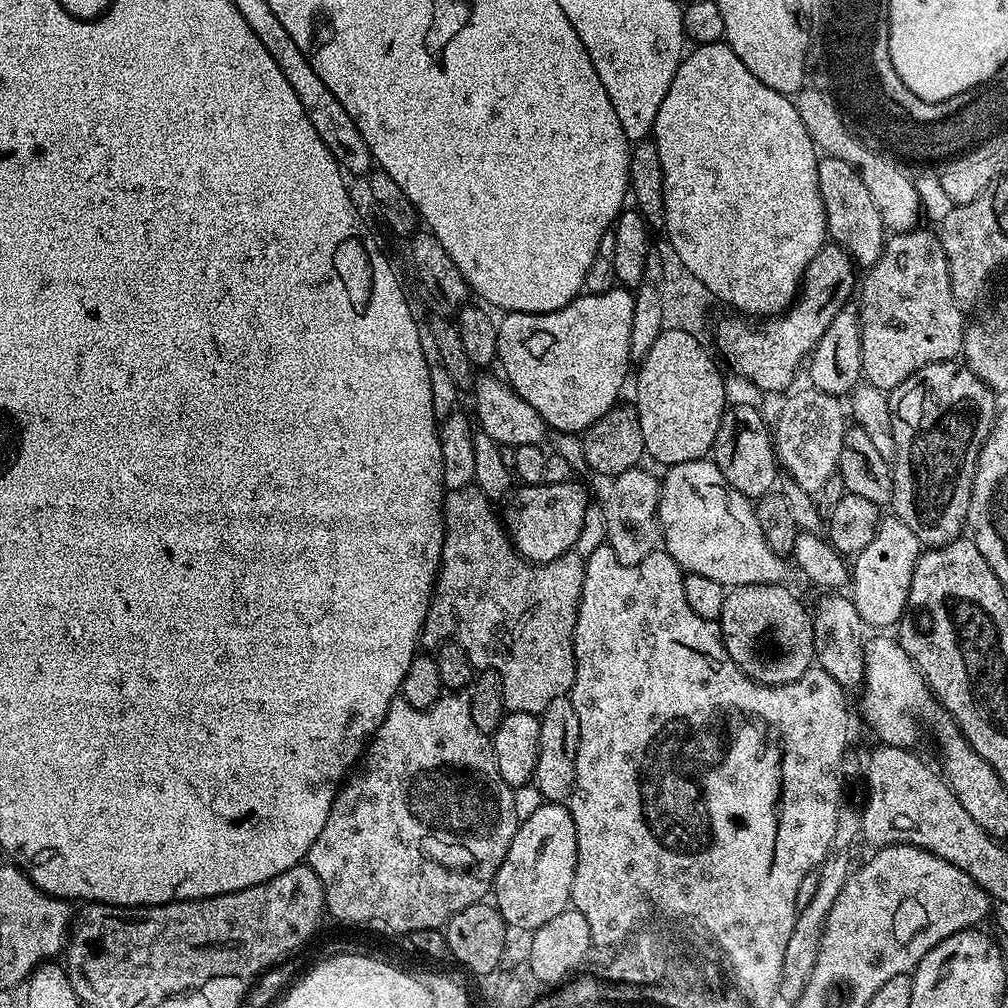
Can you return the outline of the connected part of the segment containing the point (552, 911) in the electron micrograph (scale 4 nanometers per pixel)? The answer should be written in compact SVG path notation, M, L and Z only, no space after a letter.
M546 802L541 808L534 810L530 818L519 821L514 842L510 842L510 850L506 850L506 858L502 866L498 866L498 874L494 881L494 903L509 929L535 930L538 926L550 922L550 918L562 914L564 908L569 907L577 858L578 842L574 830L574 818L563 803Z

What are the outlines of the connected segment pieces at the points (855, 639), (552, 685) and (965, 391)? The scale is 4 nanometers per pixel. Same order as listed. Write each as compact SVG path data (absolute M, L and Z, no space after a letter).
M824 594L811 609L812 633L814 634L814 660L820 669L845 690L859 689L864 683L864 645L866 625L858 614L854 602L844 594Z
M475 486L466 488L453 488L444 493L444 545L440 555L440 570L436 574L436 586L432 589L432 600L428 604L428 616L424 619L424 630L422 633L423 643L431 646L439 645L441 642L452 642L460 644L466 650L473 669L496 672L502 678L504 687L504 707L508 712L544 712L550 702L559 696L568 696L572 691L572 684L576 681L576 655L574 654L574 630L576 619L580 609L582 598L582 582L584 581L585 557L580 556L575 550L554 558L549 564L531 564L525 560L516 547L512 544L512 537L506 531L505 525L492 513L493 501L488 500L486 494Z
M960 362L927 364L891 389L896 459L890 464L890 508L914 530L921 545L948 544L961 535L968 518L976 459L996 420L996 399L997 393Z

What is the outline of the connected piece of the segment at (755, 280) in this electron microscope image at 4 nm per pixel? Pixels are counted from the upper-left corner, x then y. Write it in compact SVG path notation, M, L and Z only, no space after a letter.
M727 42L719 44L702 44L693 47L680 61L674 74L674 82L670 82L670 90L666 98L662 98L662 106L658 106L658 118L652 127L651 139L658 146L658 158L662 158L662 174L664 175L664 227L668 232L667 243L678 252L686 270L694 274L709 292L711 299L729 304L729 309L748 318L771 318L783 316L792 307L792 301L804 279L806 266L810 266L810 258L823 250L828 240L826 214L822 206L822 194L818 190L818 149L813 143L795 103L789 97L770 90L770 86L762 86L746 66L742 66L742 58L730 50Z

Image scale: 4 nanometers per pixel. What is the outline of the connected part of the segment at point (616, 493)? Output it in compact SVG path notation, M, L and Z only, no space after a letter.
M637 466L618 476L593 473L593 491L604 498L600 513L605 520L606 543L624 566L634 566L657 549L662 533L657 518L660 500L659 479Z

